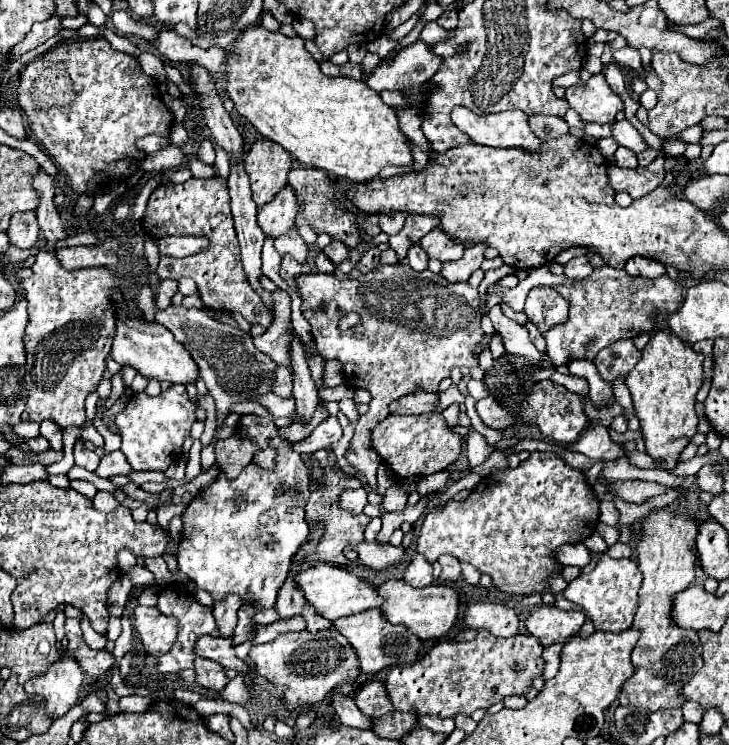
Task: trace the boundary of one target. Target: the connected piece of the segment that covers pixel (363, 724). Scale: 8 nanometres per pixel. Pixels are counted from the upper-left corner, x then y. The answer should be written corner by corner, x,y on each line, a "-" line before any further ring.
337,693
333,697
333,709
337,713
337,717
341,719
343,725
349,725
349,727
357,727
357,729
373,729
373,721
371,717
363,715
363,711
359,711
355,707
355,701
351,697
345,697
341,693

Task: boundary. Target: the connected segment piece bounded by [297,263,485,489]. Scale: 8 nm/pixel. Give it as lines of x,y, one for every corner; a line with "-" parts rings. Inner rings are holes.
407,263
397,265
379,265
375,271
361,275
359,279
337,279
333,273
313,273
313,275
299,275
297,287
303,299
303,315
311,323
311,335
315,337
317,351
325,359
339,359
343,363
345,383
351,387
363,387
371,393
373,401
369,405
369,411
361,415
355,435
349,441
349,449
345,453
345,459
351,467
361,471
367,479
367,483
375,489
375,473
381,463
379,455
371,447
369,433
371,429
387,417
387,405
403,395
409,395
417,389
417,385
423,391
437,391
441,379
451,375
451,369
455,367
477,367
479,357
475,355
475,347
485,339
485,333
481,331
481,313
479,313
479,295
477,289
473,289
469,283
447,283
447,279
441,277
441,273
433,271
411,271
-
317,305
325,305
325,313
311,315
311,309
-
339,309
357,311
361,315
361,321
357,327
339,331

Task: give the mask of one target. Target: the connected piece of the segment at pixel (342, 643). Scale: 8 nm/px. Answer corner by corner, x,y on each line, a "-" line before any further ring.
331,625
331,631
311,633
303,631
289,631
281,633
277,639
257,645
249,651
249,659
253,661
259,675
267,677
271,683
285,687
283,705
287,709
305,709
313,707
315,703
323,701
325,695
337,689
345,681
359,681
359,657
355,649
345,641
347,637
339,635

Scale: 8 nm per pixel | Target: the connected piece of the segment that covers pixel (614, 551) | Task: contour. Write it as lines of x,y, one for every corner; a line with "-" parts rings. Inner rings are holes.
617,541
613,547
609,547
609,549
607,549
607,555
609,555
609,557
615,557
615,559
631,557
631,549
629,549
629,545
625,545
625,543

